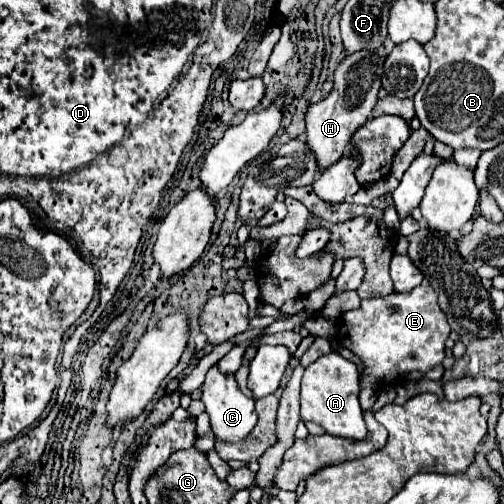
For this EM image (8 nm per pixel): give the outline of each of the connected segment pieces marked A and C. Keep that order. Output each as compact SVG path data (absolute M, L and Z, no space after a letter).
M330 352L316 362L312 362L302 376L302 392L300 392L300 414L306 422L316 422L332 436L360 440L366 438L368 430L362 418L362 408L358 402L360 394L360 374L356 366L342 358L338 352Z
M214 364L208 372L206 372L206 380L202 382L202 386L198 388L200 390L200 400L204 402L206 406L206 414L210 416L210 426L212 426L212 432L224 440L224 442L240 442L244 440L250 430L256 426L256 412L254 412L254 400L246 394L242 394L238 390L238 384L234 380L234 374L222 374L218 370L218 366Z

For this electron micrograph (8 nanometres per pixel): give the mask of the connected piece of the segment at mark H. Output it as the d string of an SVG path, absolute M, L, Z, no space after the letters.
M358 52L346 56L334 72L334 88L326 100L310 104L306 110L306 144L316 156L320 172L330 168L338 158L344 156L346 146L352 140L352 134L372 116L372 108L378 100L382 76L382 60L370 60L370 54Z

